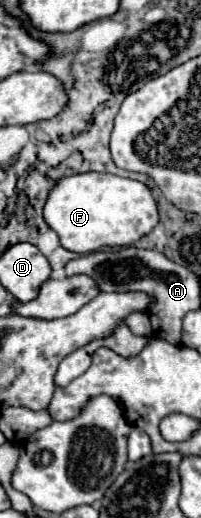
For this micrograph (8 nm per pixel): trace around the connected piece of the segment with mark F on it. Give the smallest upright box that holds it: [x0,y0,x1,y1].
[43,173,159,255]

